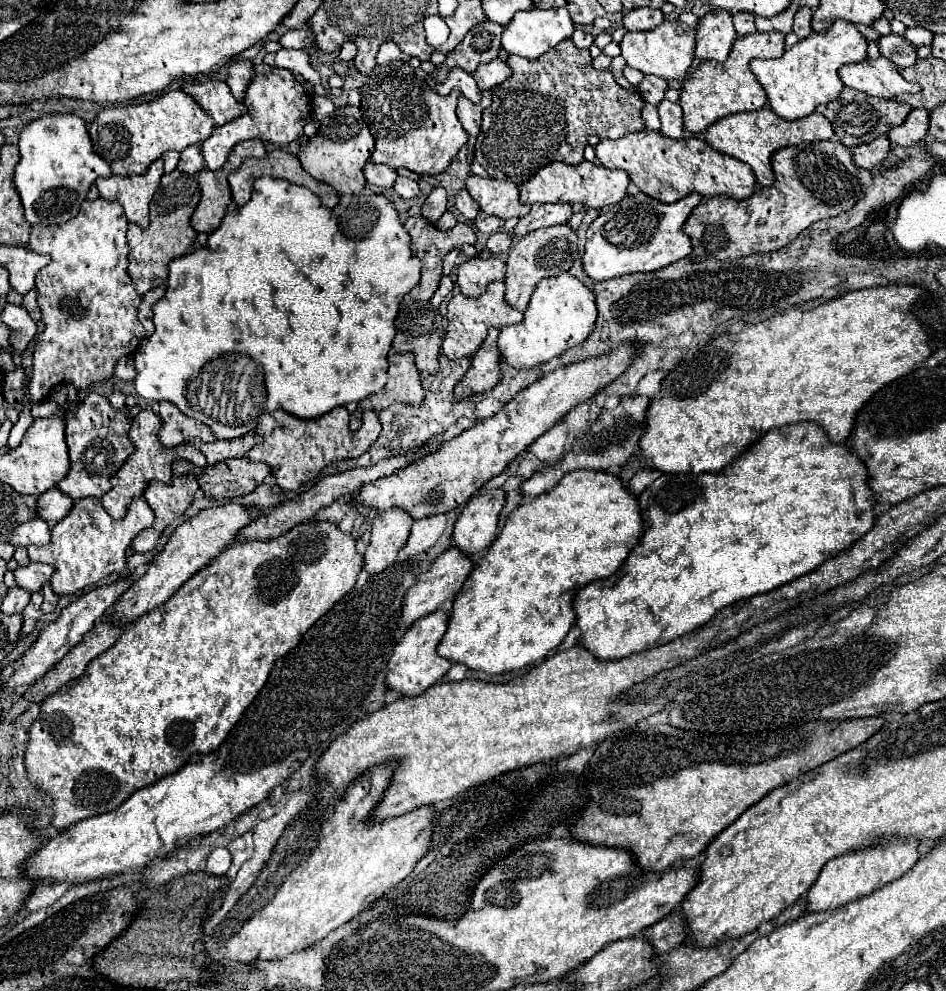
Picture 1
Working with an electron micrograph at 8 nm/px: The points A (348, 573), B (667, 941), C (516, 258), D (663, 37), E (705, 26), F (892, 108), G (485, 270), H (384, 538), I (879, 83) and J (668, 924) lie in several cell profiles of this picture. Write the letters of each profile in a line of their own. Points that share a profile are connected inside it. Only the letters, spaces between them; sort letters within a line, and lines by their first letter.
A
B J
C
D
E
F
G
H
I

